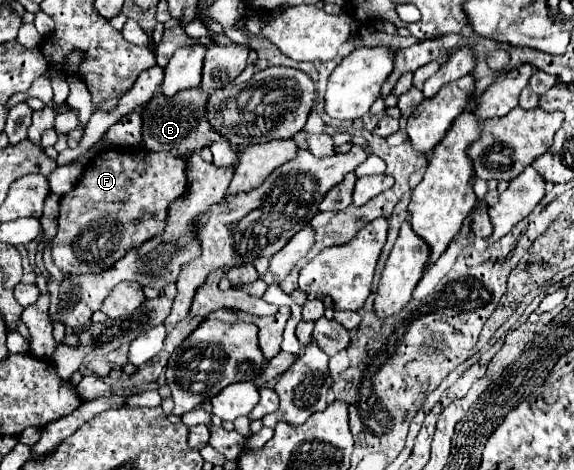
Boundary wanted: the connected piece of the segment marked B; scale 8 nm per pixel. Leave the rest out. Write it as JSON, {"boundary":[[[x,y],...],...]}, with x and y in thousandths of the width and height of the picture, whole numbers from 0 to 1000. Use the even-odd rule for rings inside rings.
{"boundary":[[[333,185],[305,198],[301,206],[291,206],[284,198],[274,198],[246,240],[249,270],[249,304],[263,321],[294,321],[294,326],[329,326],[329,321],[347,321],[357,309],[368,309],[378,300],[385,287],[368,270],[361,253],[361,211],[368,206],[371,194],[350,189],[350,185]]]}

